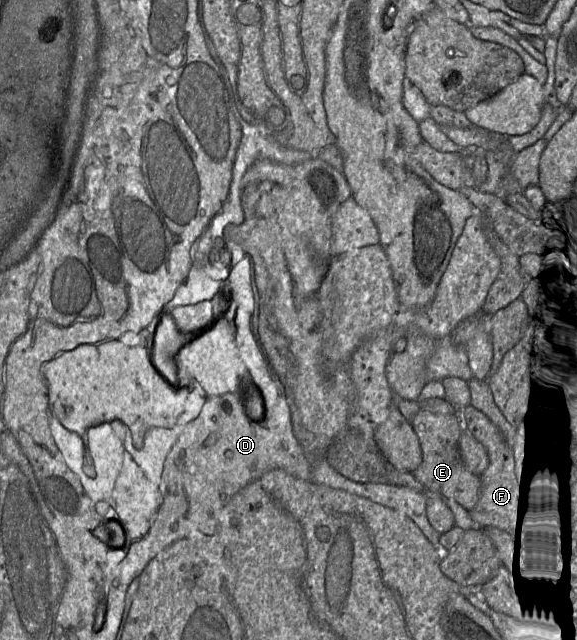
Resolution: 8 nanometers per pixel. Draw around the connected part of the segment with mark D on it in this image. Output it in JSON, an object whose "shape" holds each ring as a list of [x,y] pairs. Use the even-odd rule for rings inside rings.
{"shape":[[[244,258],[231,270],[227,279],[223,282],[222,288],[220,289],[220,291],[212,298],[211,304],[212,304],[214,316],[215,316],[215,301],[223,301],[223,305],[228,305],[227,311],[225,312],[224,316],[228,320],[228,322],[233,330],[240,357],[243,360],[243,362],[246,366],[246,369],[248,371],[248,379],[247,379],[248,384],[244,388],[245,391],[241,390],[240,392],[233,392],[233,393],[227,393],[227,394],[219,395],[219,396],[209,397],[205,401],[199,415],[194,420],[192,420],[190,423],[188,423],[186,425],[186,427],[182,430],[182,432],[179,435],[179,437],[177,438],[175,444],[173,445],[170,452],[168,453],[165,463],[164,463],[164,469],[163,469],[161,481],[159,484],[160,505],[159,505],[159,508],[157,510],[157,513],[155,515],[155,518],[153,520],[153,523],[151,525],[149,532],[143,538],[133,542],[131,544],[131,546],[120,546],[120,547],[114,548],[114,547],[109,547],[108,544],[105,542],[104,545],[101,544],[101,547],[97,547],[98,554],[100,554],[100,550],[106,550],[106,558],[108,561],[107,567],[109,567],[109,569],[110,569],[111,587],[113,587],[113,588],[116,587],[116,585],[114,584],[115,581],[119,584],[119,586],[129,587],[129,585],[132,583],[132,581],[134,579],[136,579],[137,577],[139,577],[139,575],[142,573],[142,571],[145,569],[145,567],[148,565],[148,563],[152,559],[154,559],[160,552],[162,552],[164,549],[169,547],[175,541],[178,541],[181,539],[209,538],[209,537],[213,536],[217,532],[217,529],[218,529],[220,513],[222,511],[222,509],[224,508],[224,506],[230,501],[230,499],[236,493],[238,493],[242,488],[244,488],[251,482],[259,479],[262,475],[264,475],[266,472],[268,472],[272,469],[282,469],[294,477],[297,477],[297,478],[300,478],[303,480],[311,480],[317,484],[321,484],[321,485],[331,487],[334,489],[340,489],[340,490],[346,491],[350,494],[369,499],[372,502],[375,502],[375,503],[385,506],[387,508],[396,510],[396,511],[404,514],[408,518],[410,518],[416,524],[416,526],[421,530],[423,535],[431,542],[431,544],[438,549],[438,551],[443,552],[444,554],[448,555],[448,552],[439,543],[440,535],[438,534],[438,532],[436,532],[432,528],[432,526],[430,525],[430,523],[428,521],[426,495],[424,493],[419,493],[419,492],[416,492],[416,491],[406,488],[406,487],[398,487],[398,486],[393,486],[393,485],[375,484],[375,483],[357,483],[357,482],[351,481],[349,479],[347,479],[346,477],[342,476],[341,474],[339,474],[338,472],[336,472],[329,465],[327,459],[323,459],[315,465],[311,465],[308,462],[301,445],[299,444],[298,440],[296,439],[296,437],[294,435],[293,428],[292,428],[291,415],[289,412],[290,408],[289,408],[287,400],[283,394],[283,390],[281,389],[280,384],[277,382],[277,374],[271,368],[270,363],[268,362],[268,360],[265,356],[265,353],[262,351],[259,343],[257,342],[257,339],[251,329],[251,326],[250,326],[249,316],[251,313],[254,313],[254,298],[253,298],[253,296],[254,296],[255,302],[256,302],[256,313],[258,313],[259,297],[258,297],[256,282],[254,279],[252,263],[248,258]],[[248,390],[254,390],[255,392],[257,392],[258,399],[260,399],[262,401],[262,411],[260,413],[261,417],[259,415],[259,419],[260,419],[259,421],[254,416],[253,416],[253,418],[251,418],[249,416],[249,414],[246,412],[245,404],[244,404],[244,392],[246,392]]]}

